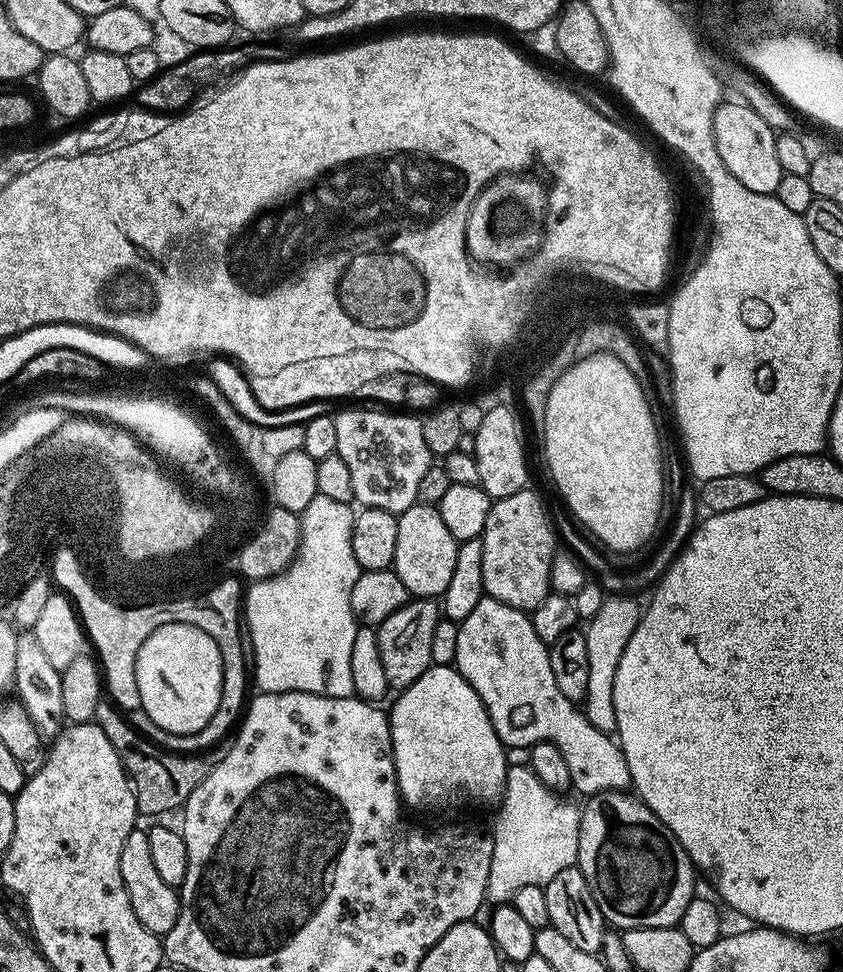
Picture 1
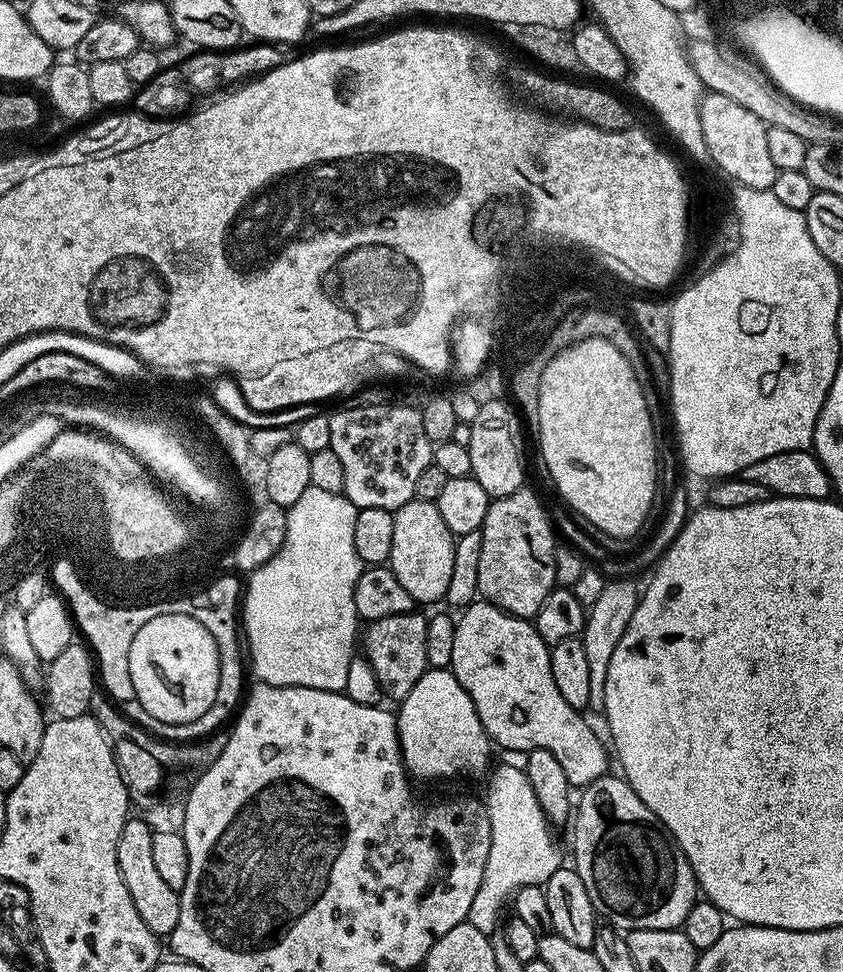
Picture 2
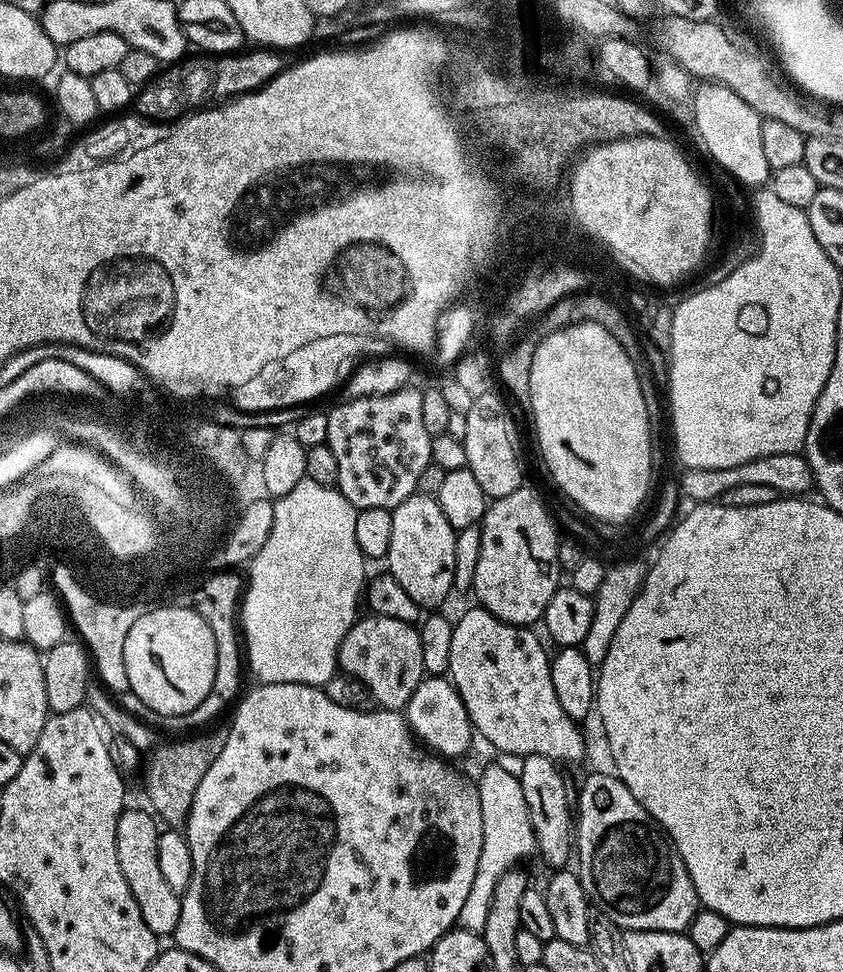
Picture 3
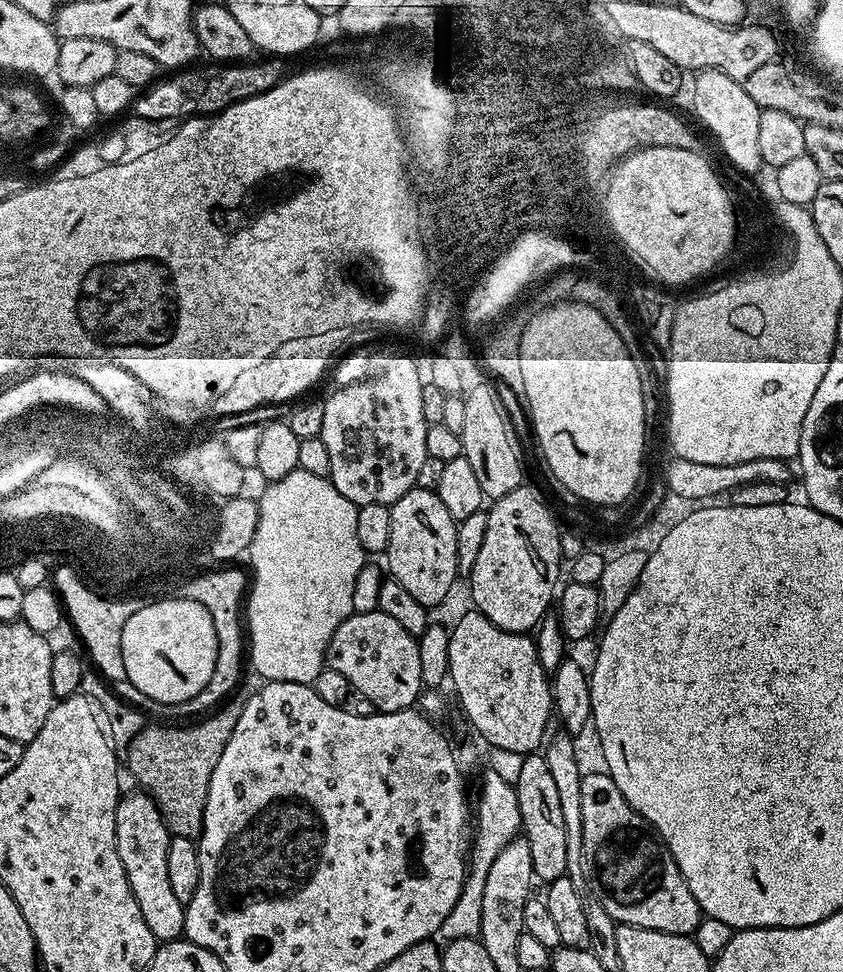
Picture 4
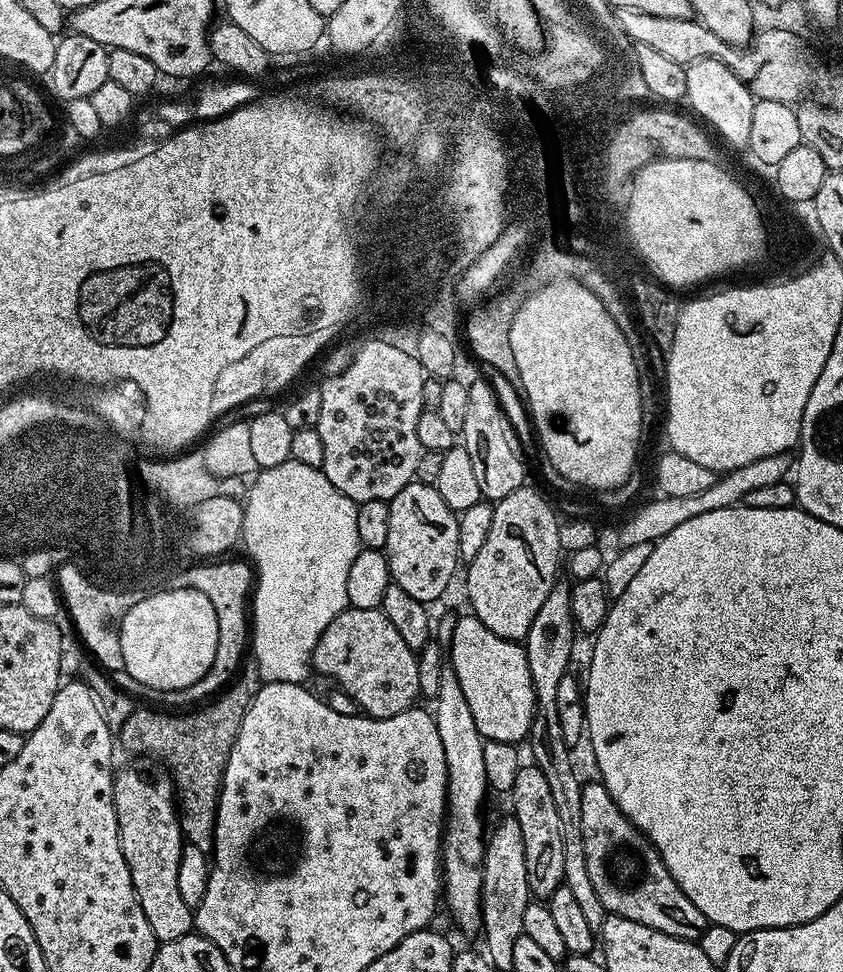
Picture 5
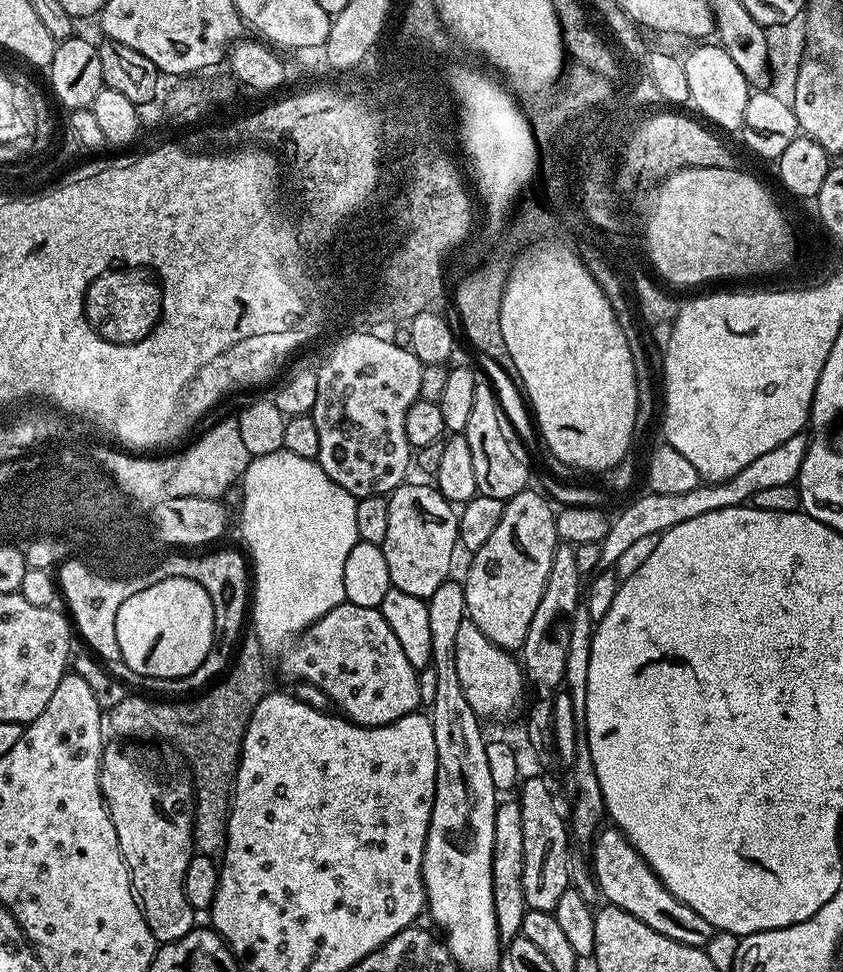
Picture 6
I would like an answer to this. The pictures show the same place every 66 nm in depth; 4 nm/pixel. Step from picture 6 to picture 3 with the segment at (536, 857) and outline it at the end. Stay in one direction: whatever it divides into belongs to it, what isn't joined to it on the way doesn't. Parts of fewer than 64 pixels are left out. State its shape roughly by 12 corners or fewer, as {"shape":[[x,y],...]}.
{"shape":[[524,757],[520,776],[536,849],[569,867],[574,820],[559,765]]}

